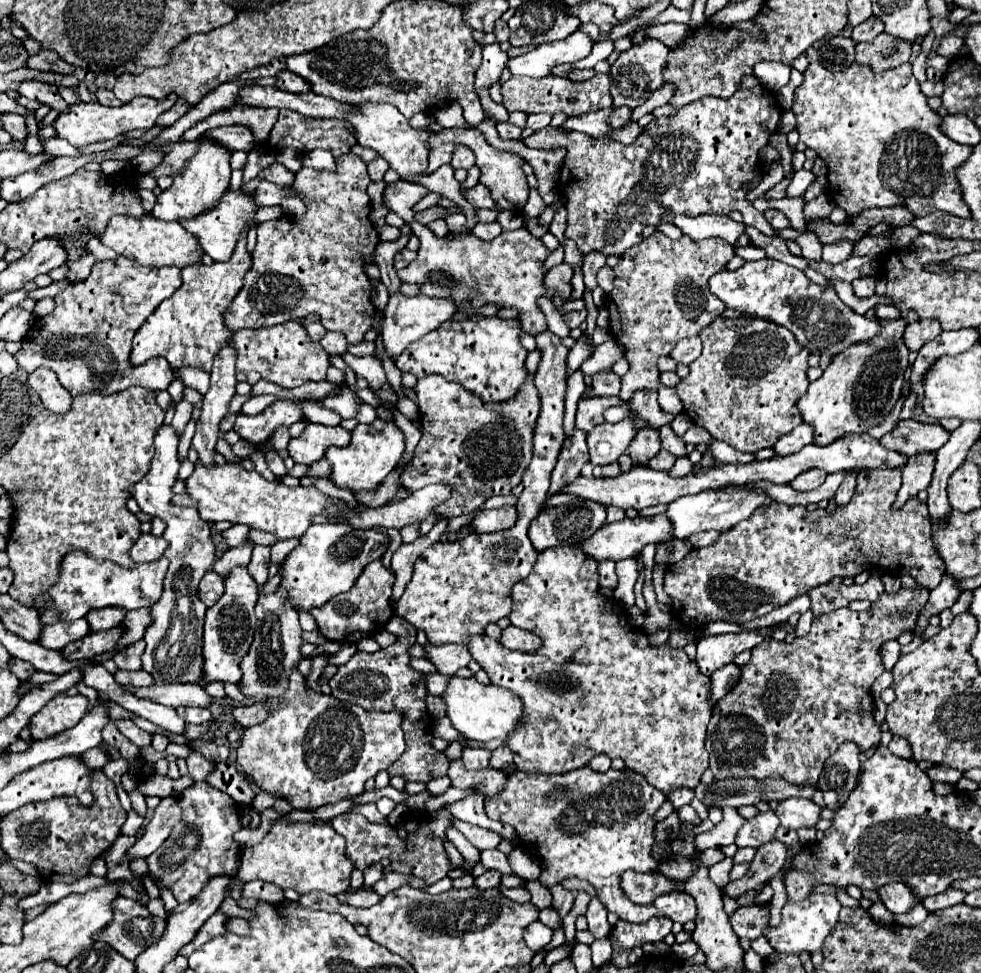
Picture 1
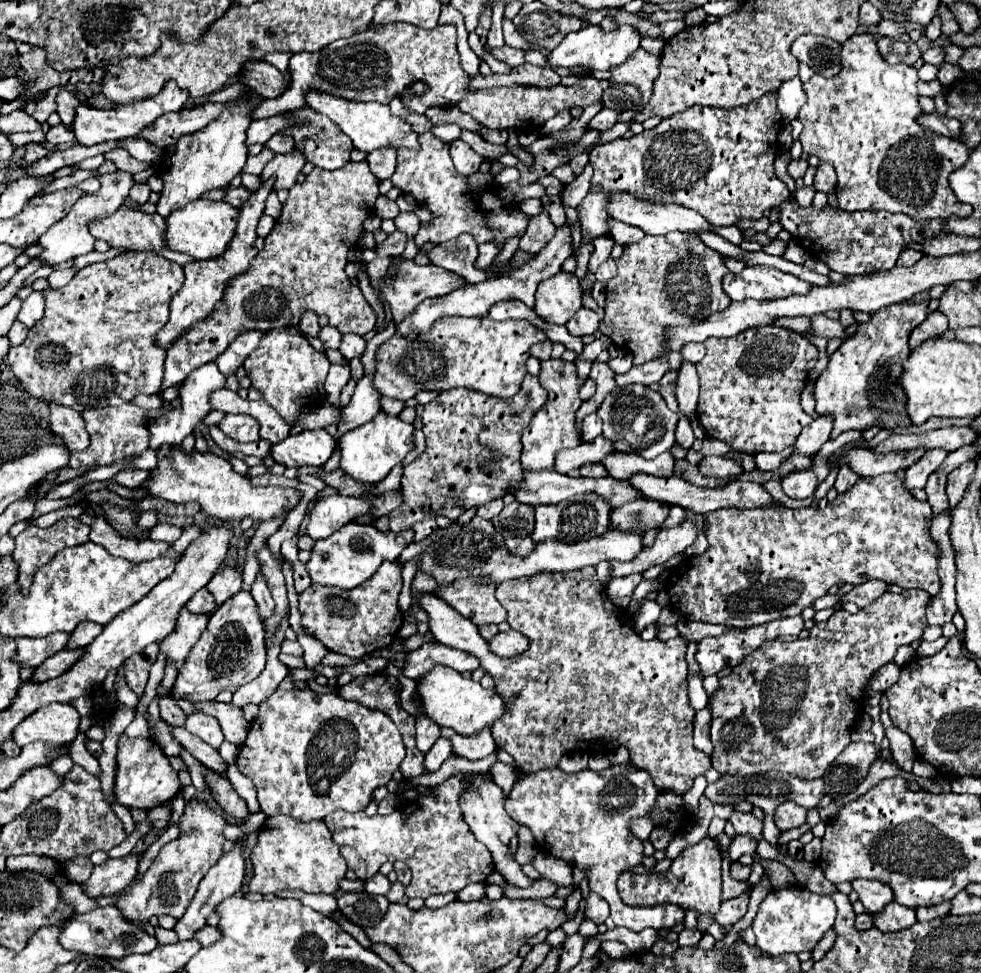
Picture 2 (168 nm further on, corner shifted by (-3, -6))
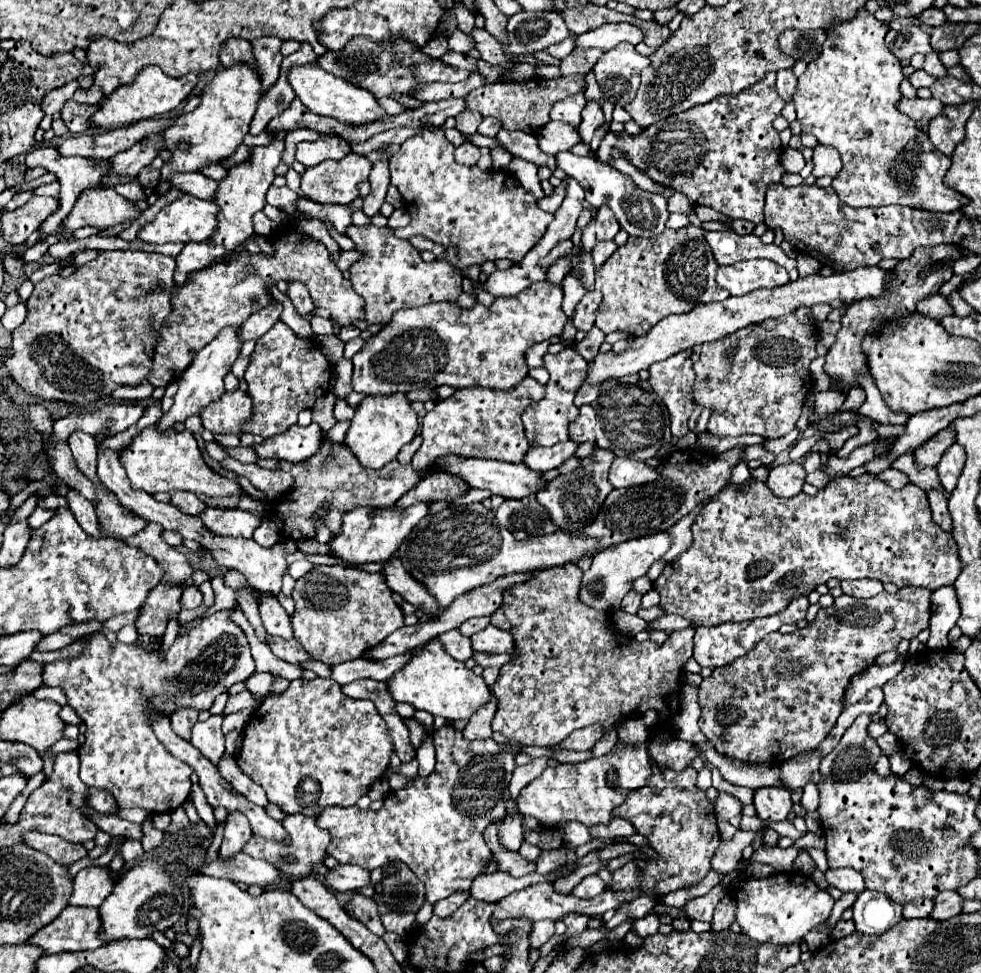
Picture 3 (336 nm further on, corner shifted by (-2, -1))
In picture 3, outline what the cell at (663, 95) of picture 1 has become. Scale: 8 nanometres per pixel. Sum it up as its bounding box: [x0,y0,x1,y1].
[537,181,567,213]

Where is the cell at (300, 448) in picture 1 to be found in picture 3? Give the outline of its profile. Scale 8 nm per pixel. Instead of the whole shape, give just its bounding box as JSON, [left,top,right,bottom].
[253,423,323,463]

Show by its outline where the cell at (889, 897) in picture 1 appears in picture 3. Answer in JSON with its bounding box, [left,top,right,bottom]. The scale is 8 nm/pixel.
[825,869,865,895]

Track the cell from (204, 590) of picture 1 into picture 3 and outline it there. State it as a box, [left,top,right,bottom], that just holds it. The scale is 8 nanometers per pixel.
[181,587,203,609]

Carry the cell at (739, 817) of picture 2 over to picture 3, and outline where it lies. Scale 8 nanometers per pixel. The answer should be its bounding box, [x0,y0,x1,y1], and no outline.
[715,793,743,819]

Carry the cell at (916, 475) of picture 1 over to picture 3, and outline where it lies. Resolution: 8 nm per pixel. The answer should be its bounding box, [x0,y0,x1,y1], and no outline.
[913,427,955,467]

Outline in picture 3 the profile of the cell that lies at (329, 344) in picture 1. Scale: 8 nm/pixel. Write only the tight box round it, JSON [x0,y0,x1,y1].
[309,315,333,335]

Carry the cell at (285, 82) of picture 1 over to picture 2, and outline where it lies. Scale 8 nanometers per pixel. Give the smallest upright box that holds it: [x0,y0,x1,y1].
[238,60,284,98]

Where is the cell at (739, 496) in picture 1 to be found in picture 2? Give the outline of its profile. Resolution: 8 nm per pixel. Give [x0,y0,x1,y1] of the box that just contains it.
[610,512,704,580]

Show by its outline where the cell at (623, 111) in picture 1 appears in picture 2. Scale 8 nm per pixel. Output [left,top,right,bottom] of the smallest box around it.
[588,108,616,132]

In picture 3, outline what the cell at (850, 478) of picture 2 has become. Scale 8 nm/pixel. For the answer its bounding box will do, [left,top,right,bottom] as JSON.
[839,423,877,457]

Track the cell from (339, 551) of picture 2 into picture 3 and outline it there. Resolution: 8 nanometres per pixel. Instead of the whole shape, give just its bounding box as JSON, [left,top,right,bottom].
[329,503,427,567]

